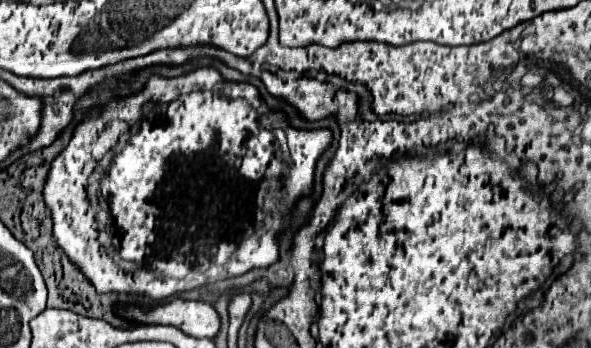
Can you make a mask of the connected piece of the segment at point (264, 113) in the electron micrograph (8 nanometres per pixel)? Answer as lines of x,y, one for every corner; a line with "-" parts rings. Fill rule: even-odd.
204,66
174,78
154,74
140,92
134,92
126,98
116,98
116,96
110,98
108,104
92,109
74,128
68,146
50,164
50,172
44,182
44,202
52,212
52,234
56,244
66,252
70,262
86,276
86,280
96,288
98,294
124,292
124,294
140,294
152,300
162,300
162,298
186,292
190,288
194,290
196,280
198,280
198,286
206,286
218,280
242,276
252,268
268,268
270,264
278,262
278,235
288,226
291,210
296,202
302,196
312,194
316,162
318,162
318,156
322,156
330,148
332,130
330,128
304,130
304,128
292,128
290,124
286,124
287,143
291,156
286,168
286,162
282,160
280,144
272,132
273,113
262,100
256,99
260,99
260,94
252,84
224,82
222,74
214,66
-
152,98
156,102
168,102
168,106
164,114
146,118
141,108
-
124,132
128,132
128,136
112,156
112,169
110,174
102,180
99,196
99,206
102,209
106,206
106,212
110,214
110,224
106,226
110,234
110,246
106,246
110,250
108,252
110,256
108,256
106,248
98,244
98,230
94,224
96,210
86,202
86,178
98,166
98,160
108,150
114,148
118,136
122,136
-
278,190
286,193
280,201
270,193
276,193
-
260,226
264,230
262,234
256,232

